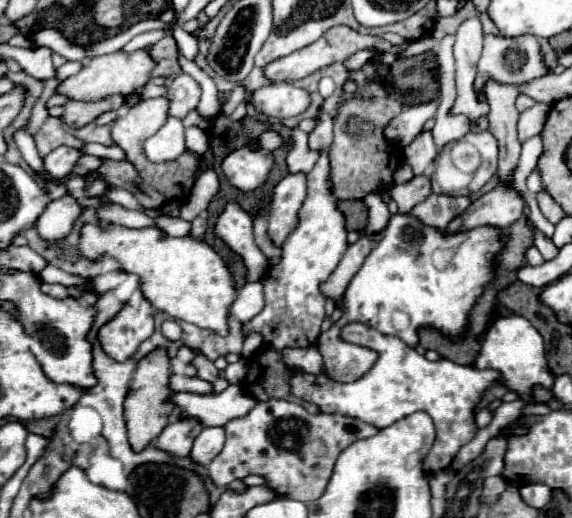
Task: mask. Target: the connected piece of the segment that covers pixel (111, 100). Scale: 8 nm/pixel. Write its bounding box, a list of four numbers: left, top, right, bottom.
[63,96,125,128]

